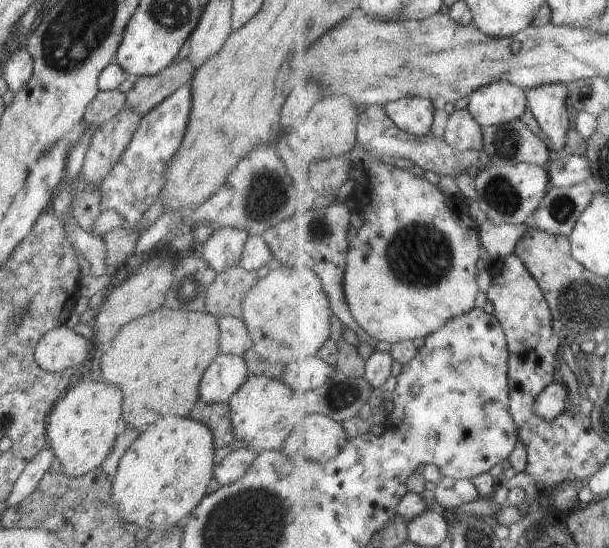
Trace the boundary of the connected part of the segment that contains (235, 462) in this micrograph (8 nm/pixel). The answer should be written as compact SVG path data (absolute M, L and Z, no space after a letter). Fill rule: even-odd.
M249 447L233 450L213 468L213 474L221 486L233 484L245 476L256 455Z

